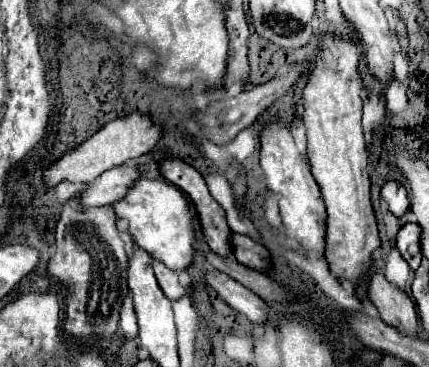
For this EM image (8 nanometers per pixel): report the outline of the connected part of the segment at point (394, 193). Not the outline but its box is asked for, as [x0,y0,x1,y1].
[382,182,410,218]

